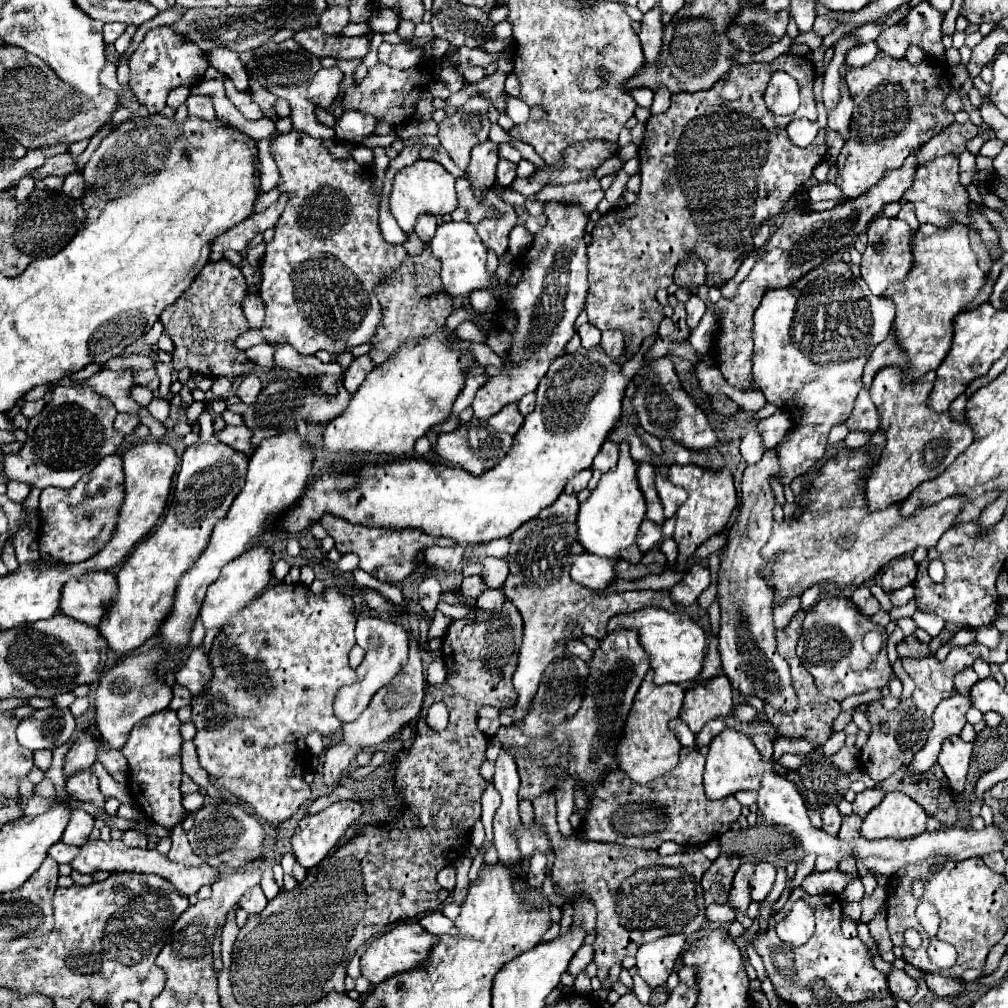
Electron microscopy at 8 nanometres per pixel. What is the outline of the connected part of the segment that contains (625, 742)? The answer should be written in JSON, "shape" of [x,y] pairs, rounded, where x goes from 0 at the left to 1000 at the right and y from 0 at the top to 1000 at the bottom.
{"shape":[[[646,664],[642,666],[628,695],[628,701],[624,705],[624,711],[620,715],[620,723],[610,747],[610,755],[614,763],[622,767],[622,771],[630,779],[644,777],[650,771],[664,767],[672,759],[676,737],[672,735],[670,727],[664,723],[664,715],[674,709],[679,691],[680,685],[674,679],[650,680],[648,666]]]}

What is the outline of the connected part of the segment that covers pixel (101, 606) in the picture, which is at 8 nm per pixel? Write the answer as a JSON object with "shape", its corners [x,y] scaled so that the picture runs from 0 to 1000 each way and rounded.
{"shape":[[[110,566],[72,572],[63,584],[61,606],[86,620],[98,620],[116,590],[116,576]]]}

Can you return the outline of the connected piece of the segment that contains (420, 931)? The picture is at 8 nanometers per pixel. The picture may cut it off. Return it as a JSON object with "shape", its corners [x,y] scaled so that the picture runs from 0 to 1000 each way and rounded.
{"shape":[[[396,916],[392,922],[384,924],[382,928],[376,928],[366,934],[362,947],[358,949],[358,965],[366,971],[368,977],[376,977],[384,971],[388,971],[394,965],[402,965],[414,959],[420,959],[426,953],[428,941],[436,936],[436,930],[424,926],[416,916]]]}

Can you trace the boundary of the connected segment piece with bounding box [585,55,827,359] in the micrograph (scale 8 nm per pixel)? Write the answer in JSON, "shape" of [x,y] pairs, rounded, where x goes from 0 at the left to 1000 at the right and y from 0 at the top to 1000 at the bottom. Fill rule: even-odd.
{"shape":[[[775,55],[771,61],[767,63],[741,63],[741,64],[727,64],[717,76],[715,80],[711,80],[711,84],[707,84],[707,88],[699,90],[699,92],[668,92],[666,94],[666,106],[656,112],[656,114],[646,114],[642,118],[642,124],[640,124],[640,138],[634,146],[634,160],[636,160],[636,186],[632,192],[632,201],[628,203],[622,203],[622,205],[610,205],[606,207],[602,212],[596,213],[596,217],[592,219],[590,226],[588,227],[588,241],[582,245],[582,255],[584,255],[584,293],[582,293],[582,299],[580,299],[580,309],[584,313],[584,320],[588,320],[592,326],[600,328],[600,326],[616,326],[620,330],[620,348],[618,352],[622,356],[626,356],[634,344],[636,344],[636,338],[644,332],[650,332],[652,326],[654,326],[654,320],[660,316],[660,311],[658,311],[658,305],[652,301],[650,297],[650,291],[652,287],[656,285],[664,285],[668,281],[668,271],[670,271],[670,265],[672,261],[678,257],[678,253],[682,251],[691,251],[701,266],[701,276],[699,283],[705,285],[710,280],[717,279],[721,281],[723,277],[727,277],[727,273],[731,271],[735,259],[747,251],[747,233],[749,229],[757,223],[757,219],[769,215],[775,211],[777,203],[781,201],[781,197],[799,182],[805,178],[805,172],[807,172],[807,166],[811,162],[814,162],[816,158],[813,156],[818,156],[820,152],[820,144],[818,144],[818,130],[814,128],[809,136],[809,140],[801,146],[791,146],[783,140],[781,136],[781,122],[785,122],[787,118],[791,116],[799,116],[803,120],[811,120],[811,100],[807,96],[807,78],[809,78],[809,68],[805,64],[805,61],[801,57],[793,57],[793,55]],[[769,70],[779,70],[783,72],[791,82],[793,82],[793,88],[795,88],[795,104],[793,108],[783,114],[783,116],[771,116],[767,114],[761,104],[757,102],[757,92],[759,92],[759,86],[763,82],[763,76],[769,72]]]}

